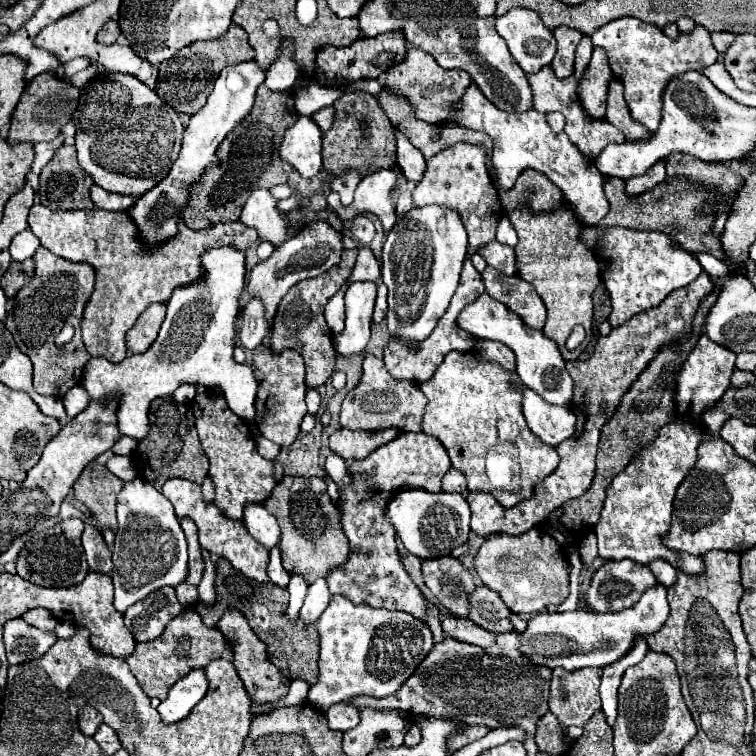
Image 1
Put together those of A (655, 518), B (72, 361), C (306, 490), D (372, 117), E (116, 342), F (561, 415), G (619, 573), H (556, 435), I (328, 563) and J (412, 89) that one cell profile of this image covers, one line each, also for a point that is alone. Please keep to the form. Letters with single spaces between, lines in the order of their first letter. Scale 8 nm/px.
A
B
C I
D
E
F H
G
J

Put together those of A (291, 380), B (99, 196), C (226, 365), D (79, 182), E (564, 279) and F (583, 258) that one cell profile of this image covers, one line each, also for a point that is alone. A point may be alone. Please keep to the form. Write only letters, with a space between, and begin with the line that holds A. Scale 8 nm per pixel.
A
B
C
D
E F

